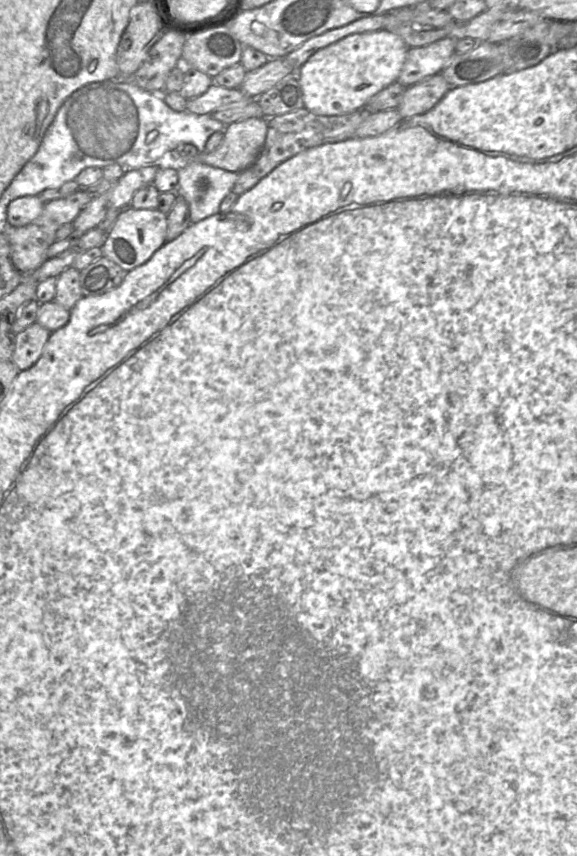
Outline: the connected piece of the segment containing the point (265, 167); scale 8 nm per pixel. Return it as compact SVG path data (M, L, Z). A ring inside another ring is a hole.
M301 108L267 119L267 134L263 148L261 149L256 161L249 168L238 174L238 179L232 191L240 196L253 188L279 164L304 150L355 137L357 128L369 113L374 112L361 109L338 116L321 116L313 114L306 108Z

